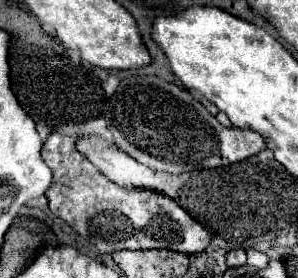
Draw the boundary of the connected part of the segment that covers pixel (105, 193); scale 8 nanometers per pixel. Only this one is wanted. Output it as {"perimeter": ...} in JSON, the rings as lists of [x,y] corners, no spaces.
{"perimeter":[[[54,130],[42,146],[42,158],[54,172],[54,184],[46,194],[48,208],[76,234],[90,240],[100,254],[144,248],[168,248],[196,254],[210,244],[208,230],[170,196],[146,188],[122,188],[114,184],[76,150],[76,142],[78,136],[64,136]]]}

